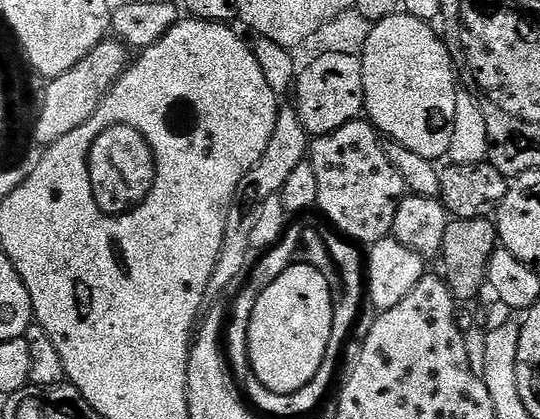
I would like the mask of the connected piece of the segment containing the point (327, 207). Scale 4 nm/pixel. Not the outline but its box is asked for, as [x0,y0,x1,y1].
[309,118,409,245]

